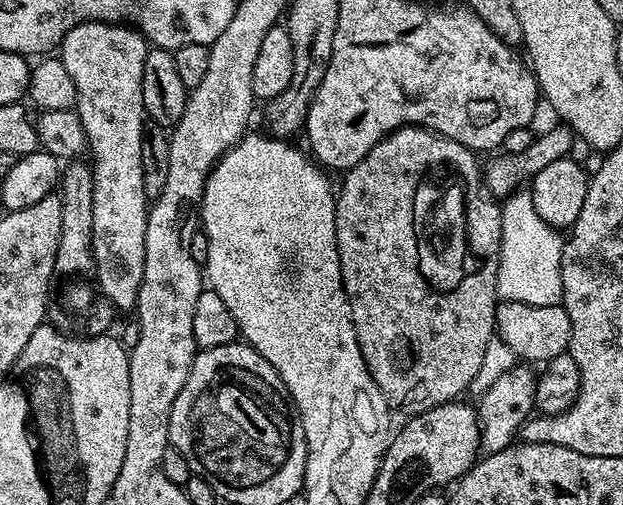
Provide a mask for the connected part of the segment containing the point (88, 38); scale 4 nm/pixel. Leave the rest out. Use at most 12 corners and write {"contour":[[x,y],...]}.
{"contour":[[80,23],[59,57],[93,151],[93,271],[118,312],[143,281],[151,199],[132,26]]}

